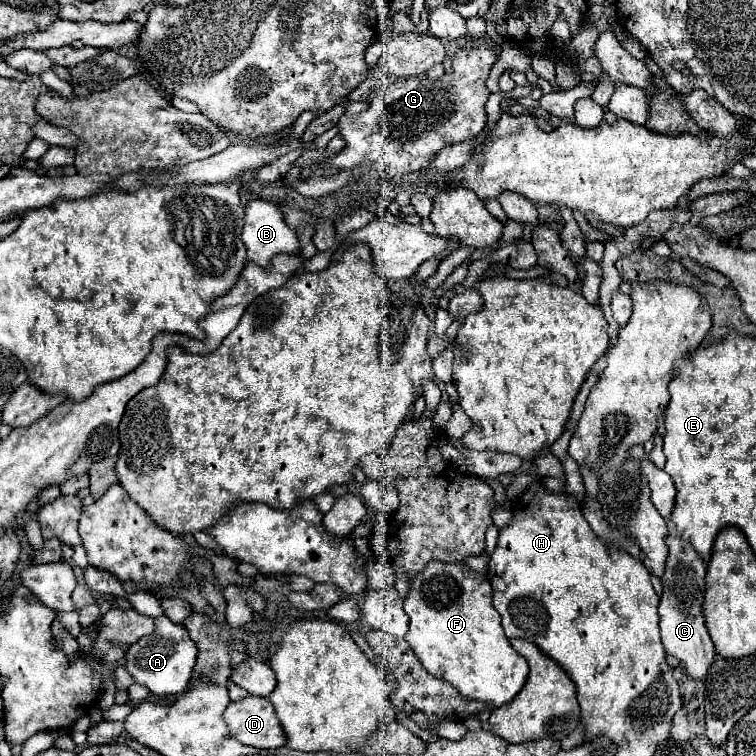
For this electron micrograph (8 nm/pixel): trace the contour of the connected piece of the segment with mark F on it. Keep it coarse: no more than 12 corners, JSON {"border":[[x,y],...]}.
{"border":[[429,563],[405,599],[421,665],[501,707],[527,661],[467,563]]}

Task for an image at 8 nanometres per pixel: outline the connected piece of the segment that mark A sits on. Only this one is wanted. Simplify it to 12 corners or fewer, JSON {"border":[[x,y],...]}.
{"border":[[183,625],[157,629],[125,651],[125,669],[151,695],[187,691],[197,647]]}

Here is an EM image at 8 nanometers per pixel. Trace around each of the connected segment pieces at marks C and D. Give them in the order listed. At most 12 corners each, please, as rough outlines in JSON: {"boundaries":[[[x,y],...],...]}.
{"boundaries":[[[667,535],[661,641],[691,679],[715,645],[703,615],[707,565]],[[269,699],[227,705],[231,735],[261,749],[285,745]]]}

